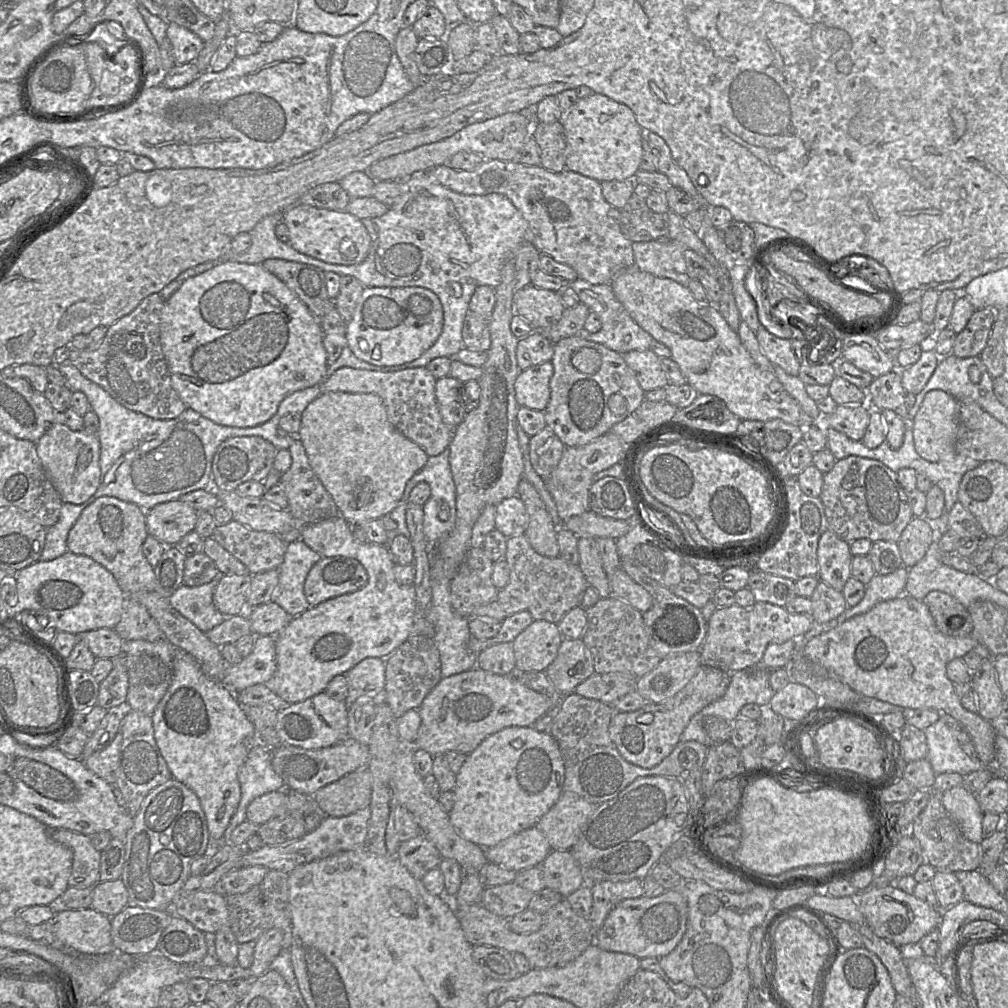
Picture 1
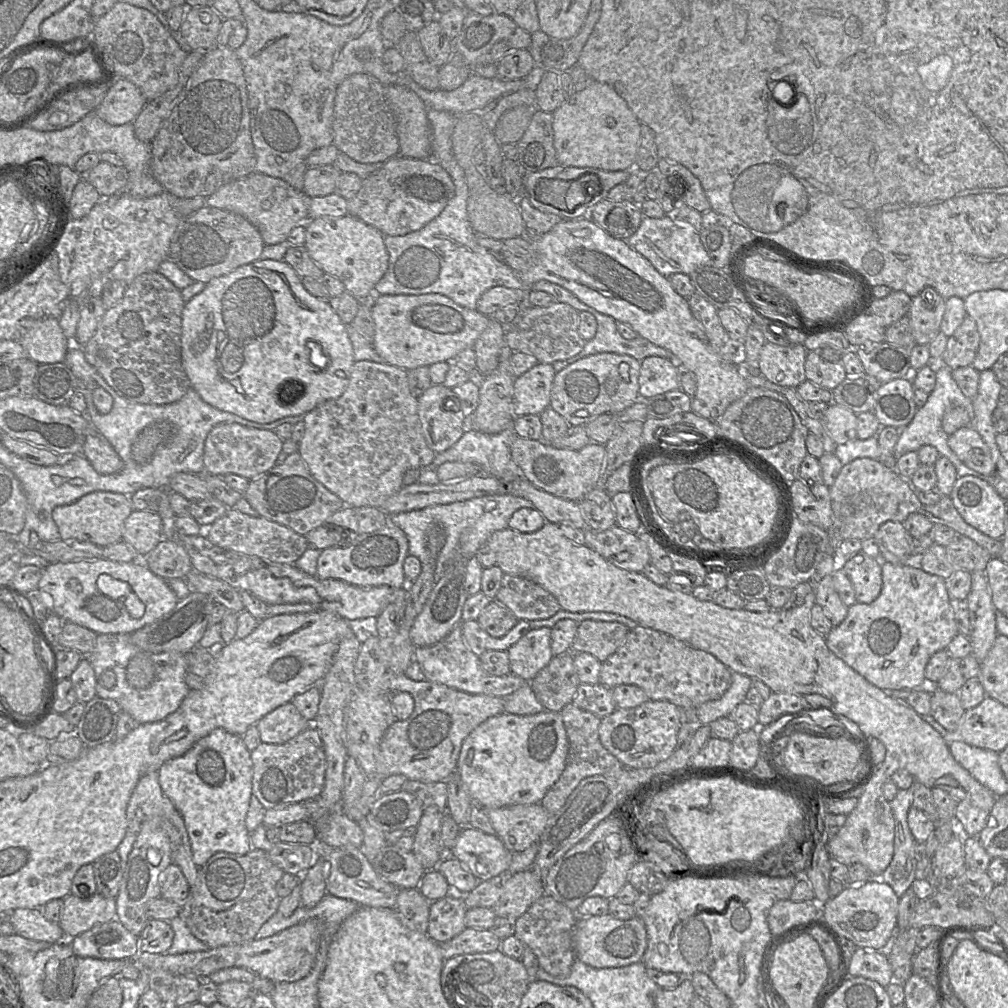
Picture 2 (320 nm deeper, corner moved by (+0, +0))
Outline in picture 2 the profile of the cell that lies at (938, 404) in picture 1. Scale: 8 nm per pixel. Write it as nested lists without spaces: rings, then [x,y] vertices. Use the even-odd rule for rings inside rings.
[[[972,426],[962,427],[949,435],[948,445],[967,467],[983,475],[992,475],[996,464],[989,447]]]

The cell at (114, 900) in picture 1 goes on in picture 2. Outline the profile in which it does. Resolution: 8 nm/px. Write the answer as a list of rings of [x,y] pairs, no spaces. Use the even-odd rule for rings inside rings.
[[[98,892],[89,899],[82,899],[73,894],[69,894],[63,898],[59,925],[65,933],[65,938],[73,939],[90,930],[93,926],[109,922],[115,918],[117,918],[115,898],[106,898]]]

